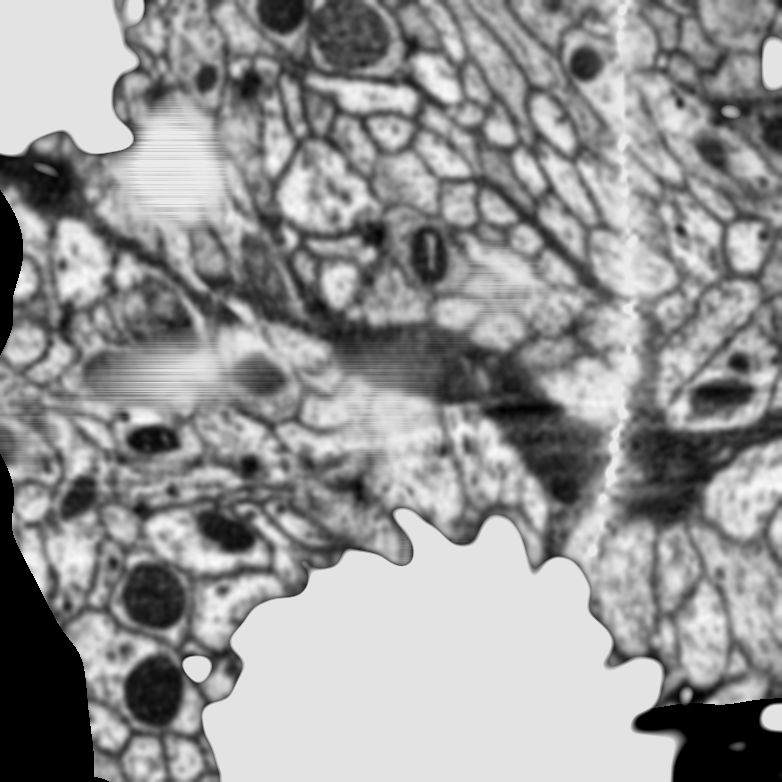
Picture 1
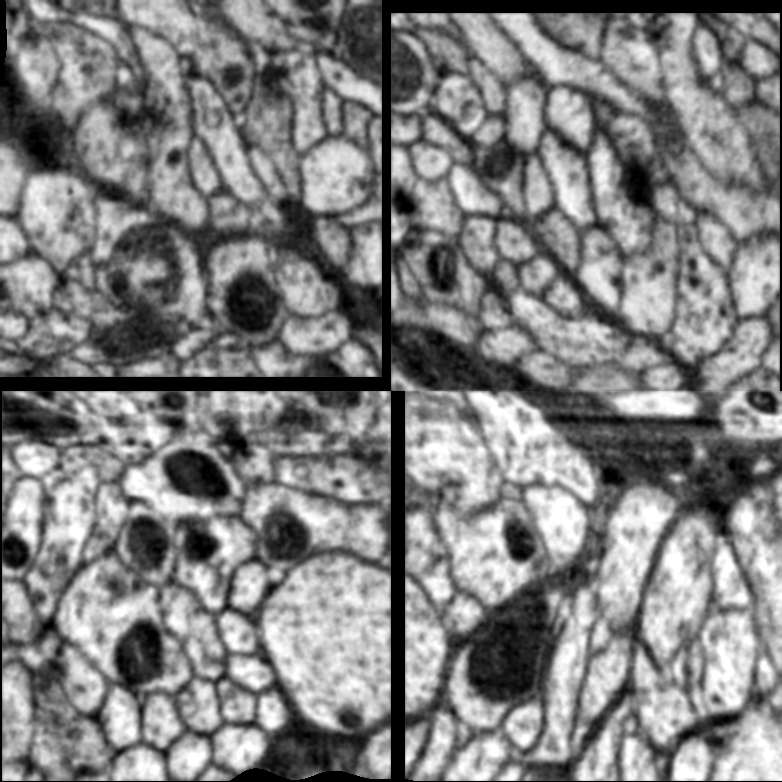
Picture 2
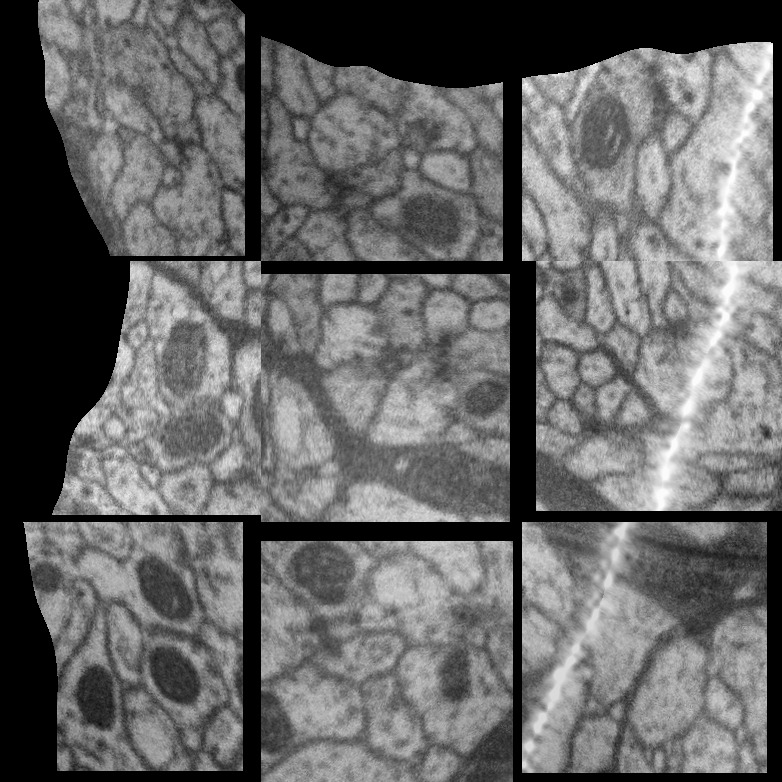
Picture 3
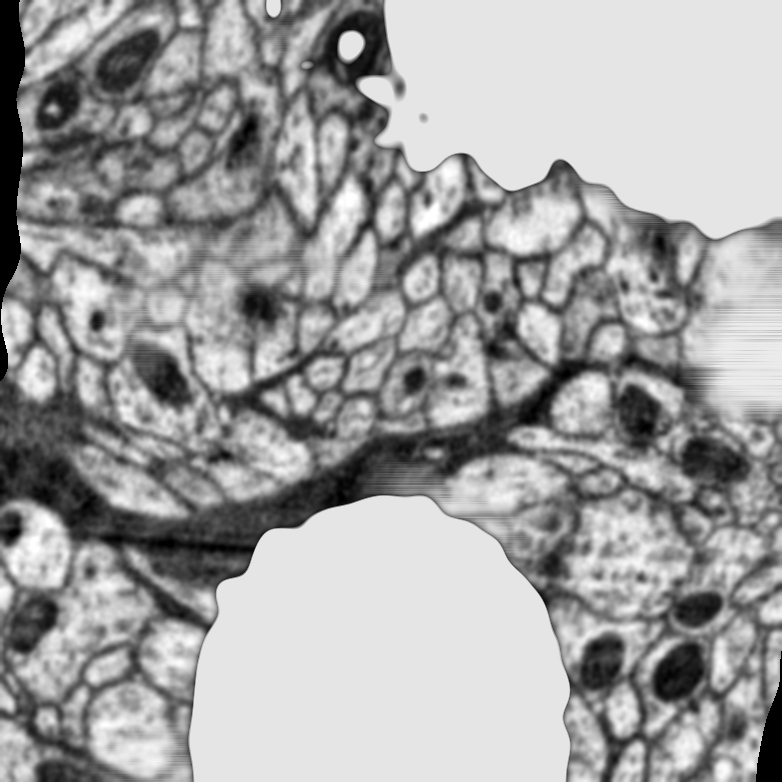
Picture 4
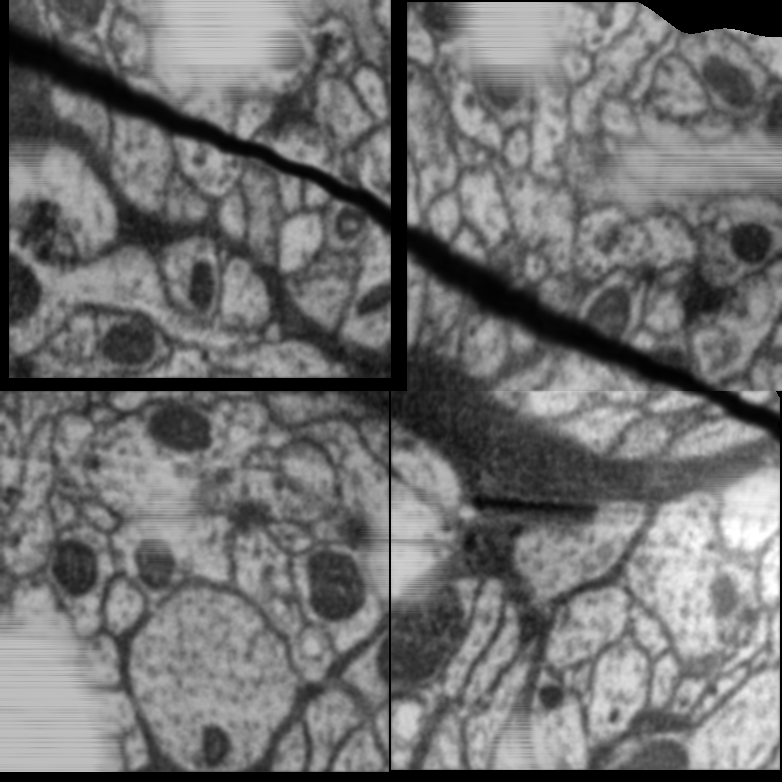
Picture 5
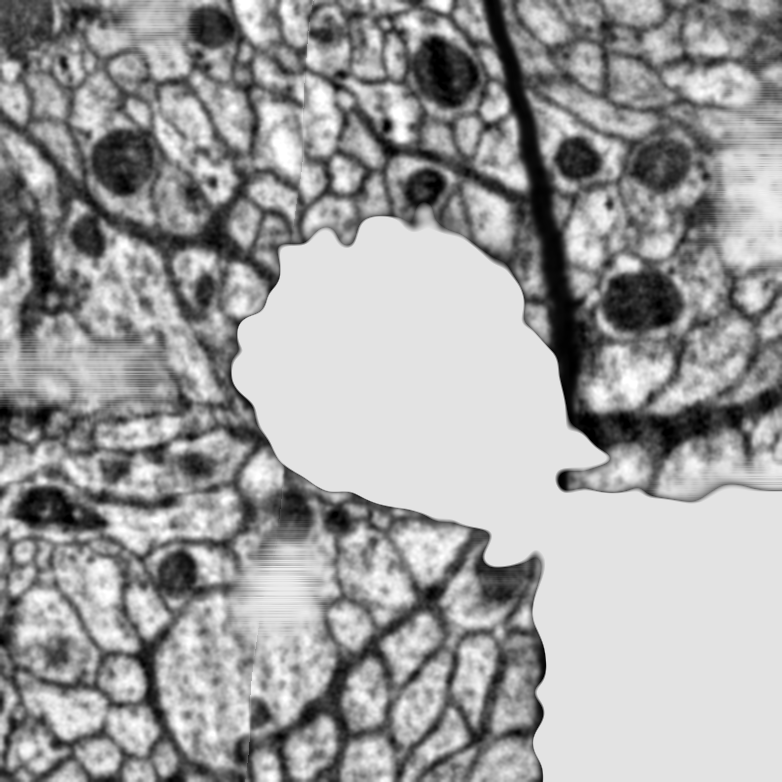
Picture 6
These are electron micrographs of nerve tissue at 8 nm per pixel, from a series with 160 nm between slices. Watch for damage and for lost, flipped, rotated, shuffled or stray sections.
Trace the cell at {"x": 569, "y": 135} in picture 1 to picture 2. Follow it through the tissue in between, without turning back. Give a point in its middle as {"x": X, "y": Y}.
{"x": 568, "y": 111}

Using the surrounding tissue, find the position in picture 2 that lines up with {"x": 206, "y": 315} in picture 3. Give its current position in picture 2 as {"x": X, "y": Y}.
{"x": 160, "y": 213}

